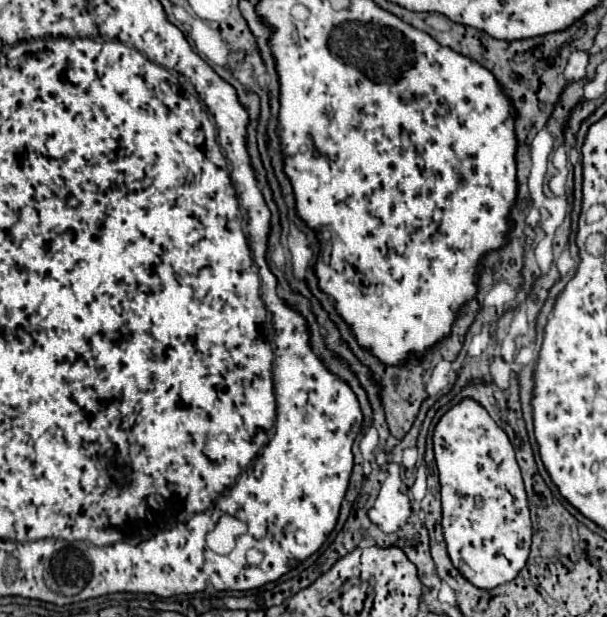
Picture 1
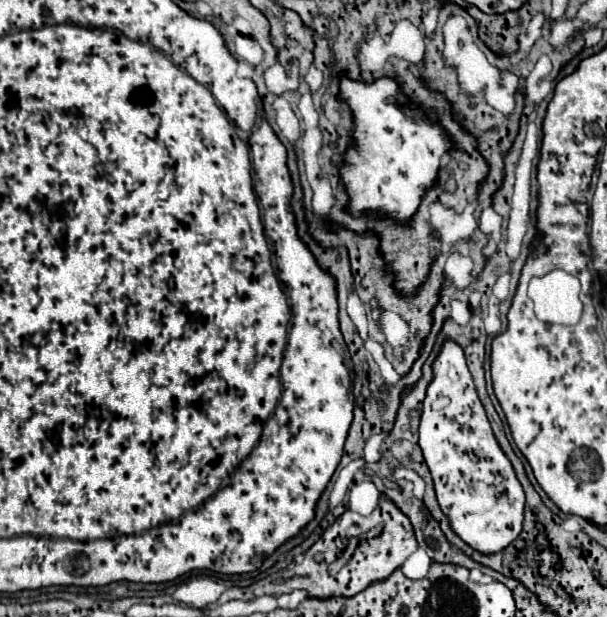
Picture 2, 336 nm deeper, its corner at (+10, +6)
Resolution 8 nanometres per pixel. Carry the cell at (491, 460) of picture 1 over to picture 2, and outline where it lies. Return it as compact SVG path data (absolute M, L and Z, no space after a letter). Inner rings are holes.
M446 341L442 345L440 355L436 357L434 365L434 379L428 385L426 399L424 399L424 411L420 421L420 449L424 455L424 461L432 473L436 499L440 503L442 513L448 517L452 531L472 549L484 555L494 555L504 551L522 531L524 521L524 491L520 481L516 479L516 473L500 449L498 441L494 439L494 433L490 429L490 423L486 419L484 407L476 395L472 375L466 367L464 351L452 343Z

